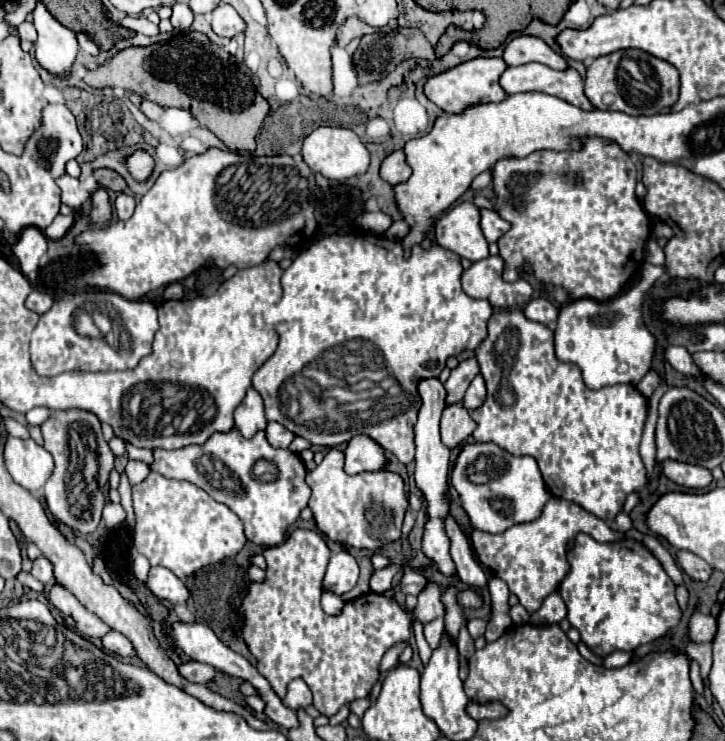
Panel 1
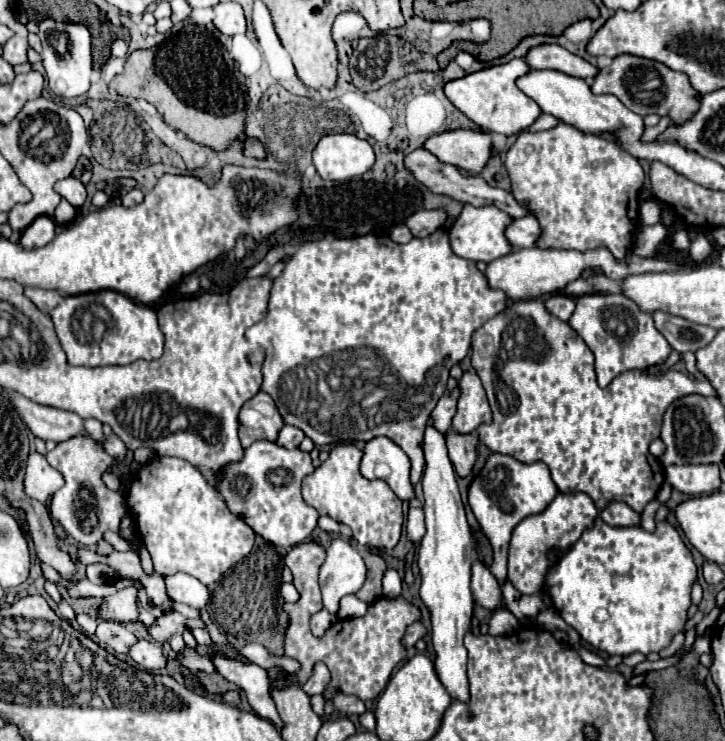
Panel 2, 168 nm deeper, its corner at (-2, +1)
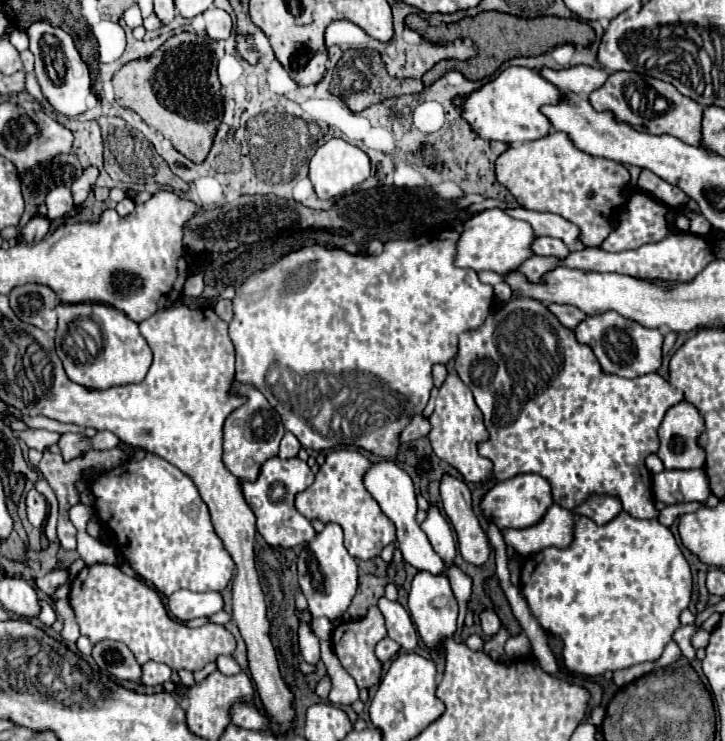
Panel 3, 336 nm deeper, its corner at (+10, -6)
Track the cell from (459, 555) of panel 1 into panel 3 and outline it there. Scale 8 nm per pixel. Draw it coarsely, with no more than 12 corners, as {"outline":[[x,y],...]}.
{"outline":[[494,611],[480,615],[482,629],[494,637],[500,629],[500,619]]}

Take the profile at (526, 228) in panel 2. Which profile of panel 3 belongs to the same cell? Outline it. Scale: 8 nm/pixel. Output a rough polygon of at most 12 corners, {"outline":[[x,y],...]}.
{"outline":[[538,237],[532,245],[536,255],[566,259],[570,251],[560,239]]}

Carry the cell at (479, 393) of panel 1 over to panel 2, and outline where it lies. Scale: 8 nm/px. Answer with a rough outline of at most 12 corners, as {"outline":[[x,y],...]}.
{"outline":[[478,374],[458,380],[460,400],[452,430],[474,432],[492,420]]}

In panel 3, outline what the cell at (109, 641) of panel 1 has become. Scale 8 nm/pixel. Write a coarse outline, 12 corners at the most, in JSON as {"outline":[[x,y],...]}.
{"outline":[[164,663],[142,665],[144,685],[156,687],[172,677]]}

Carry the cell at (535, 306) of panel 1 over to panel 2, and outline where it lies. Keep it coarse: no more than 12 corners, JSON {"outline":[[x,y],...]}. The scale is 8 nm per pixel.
{"outline":[[554,294],[544,300],[552,316],[564,320],[570,318],[574,298]]}

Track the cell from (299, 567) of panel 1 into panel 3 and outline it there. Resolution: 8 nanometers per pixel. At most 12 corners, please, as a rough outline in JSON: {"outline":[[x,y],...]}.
{"outline":[[376,607],[332,633],[334,653],[360,689],[380,681],[374,647],[386,637]]}

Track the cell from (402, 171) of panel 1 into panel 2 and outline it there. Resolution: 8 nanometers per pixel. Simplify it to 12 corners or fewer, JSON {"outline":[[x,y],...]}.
{"outline":[[428,150],[404,158],[406,170],[434,194],[496,206],[512,218],[528,212],[502,188],[440,164]]}

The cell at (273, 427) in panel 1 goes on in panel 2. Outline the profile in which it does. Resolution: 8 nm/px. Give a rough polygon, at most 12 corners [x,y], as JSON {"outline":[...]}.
{"outline":[[284,424],[276,444],[298,448],[304,432]]}

